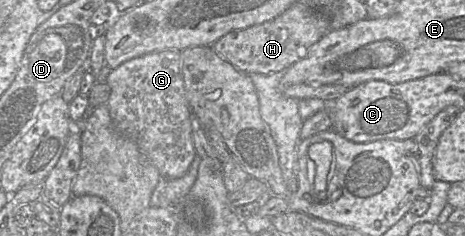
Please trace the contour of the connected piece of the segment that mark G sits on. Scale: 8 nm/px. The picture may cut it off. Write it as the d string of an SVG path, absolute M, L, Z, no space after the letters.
M170 49L132 58L117 68L111 69L105 82L110 87L107 106L116 130L139 145L155 164L162 177L166 179L182 177L196 157L196 151L192 137L194 115L186 98L181 51Z

